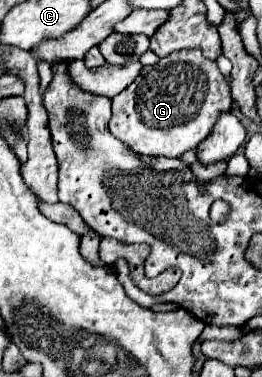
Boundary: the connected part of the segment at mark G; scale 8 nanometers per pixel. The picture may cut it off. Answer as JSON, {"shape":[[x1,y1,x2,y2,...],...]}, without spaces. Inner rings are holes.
{"shape":[[178,50,166,58,160,58,160,62,154,66,144,66,140,76,126,90,112,98,110,132,138,154,180,158,184,152,196,150,198,144,214,130,220,114,230,110,232,100,228,98,228,86,216,68,216,62,204,58,200,50]]}

